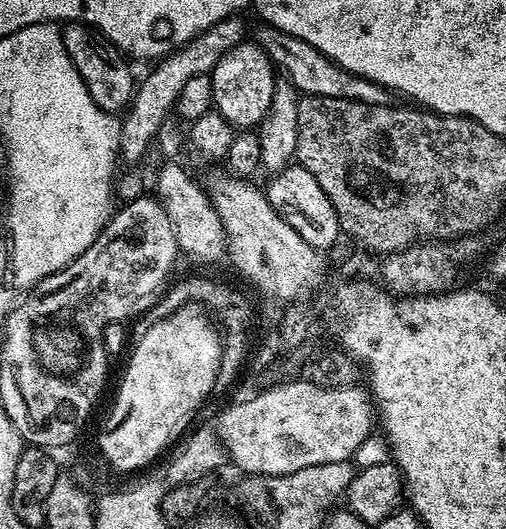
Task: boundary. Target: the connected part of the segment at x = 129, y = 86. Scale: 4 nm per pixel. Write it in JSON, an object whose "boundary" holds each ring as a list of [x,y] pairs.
{"boundary":[[[79,22],[65,23],[62,35],[66,54],[70,54],[74,70],[78,70],[86,90],[90,90],[90,98],[94,98],[96,105],[104,112],[123,113],[132,103],[132,93],[135,92],[138,83],[137,77],[132,77],[133,65],[129,63],[124,53],[115,48],[105,36],[97,34]]]}

